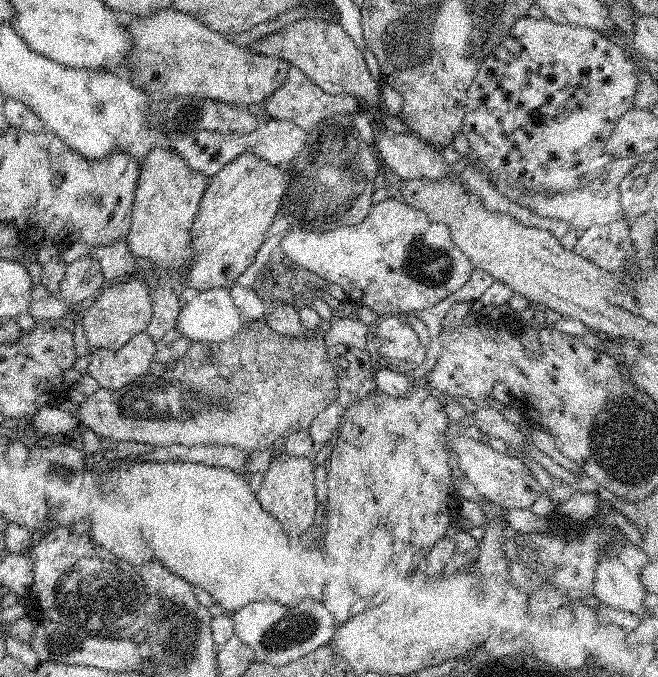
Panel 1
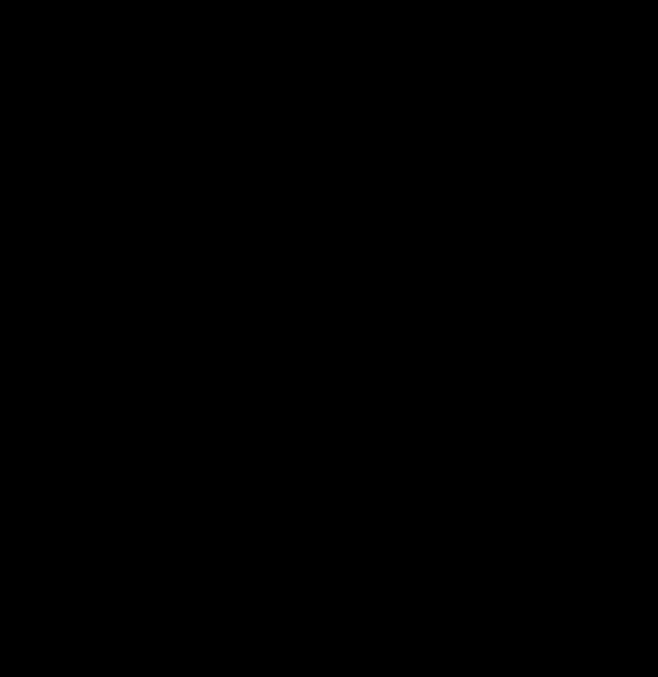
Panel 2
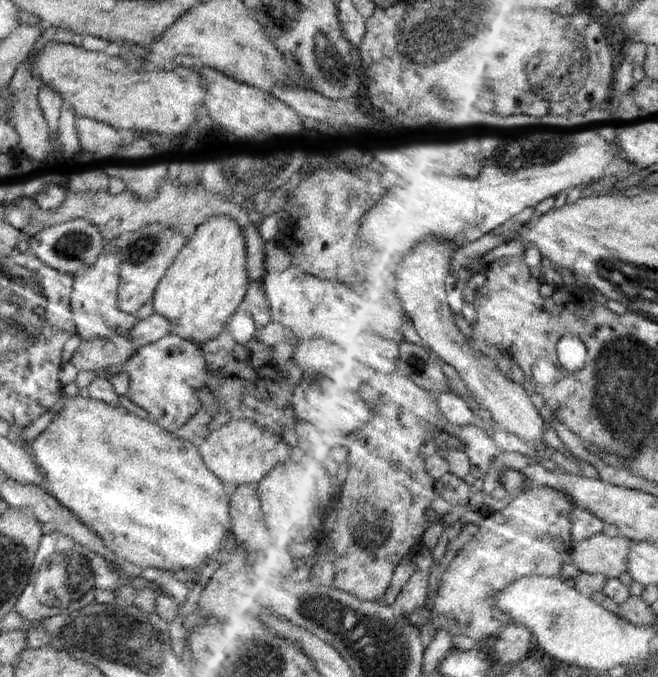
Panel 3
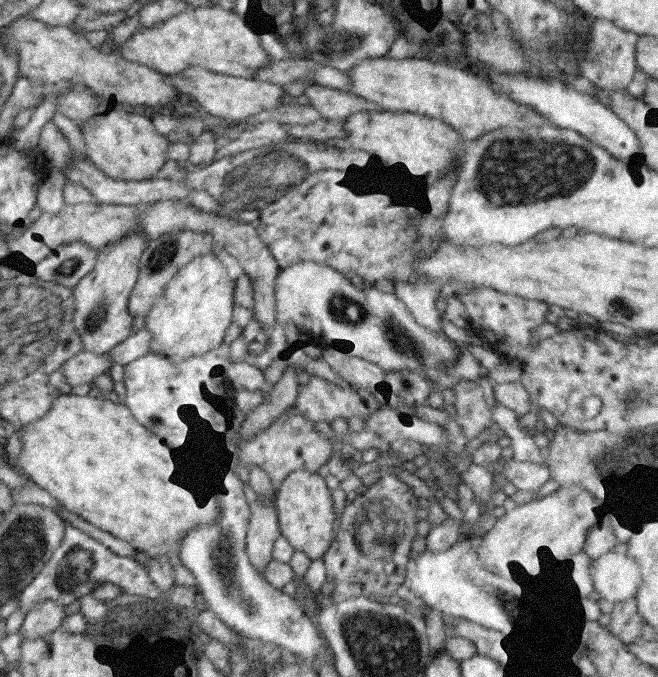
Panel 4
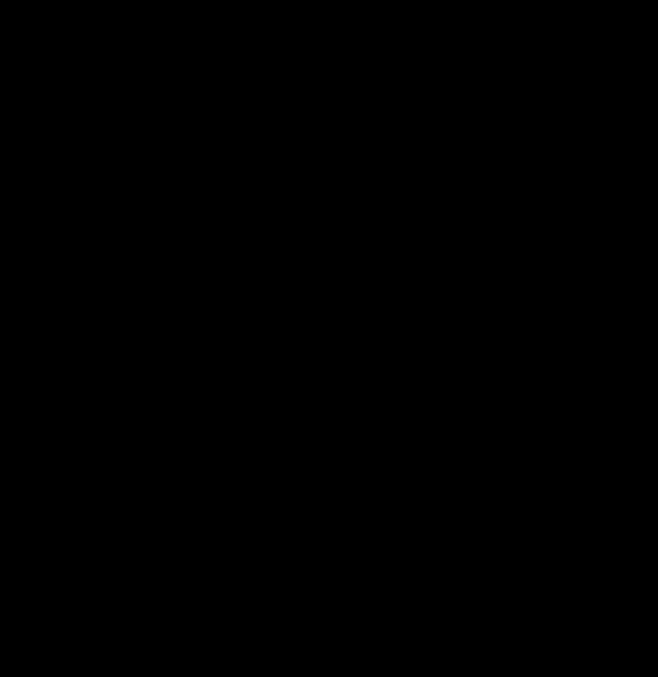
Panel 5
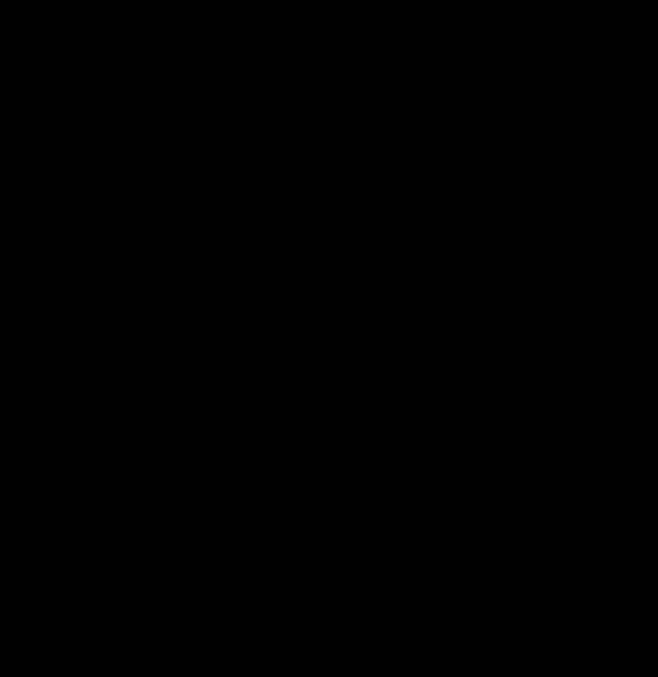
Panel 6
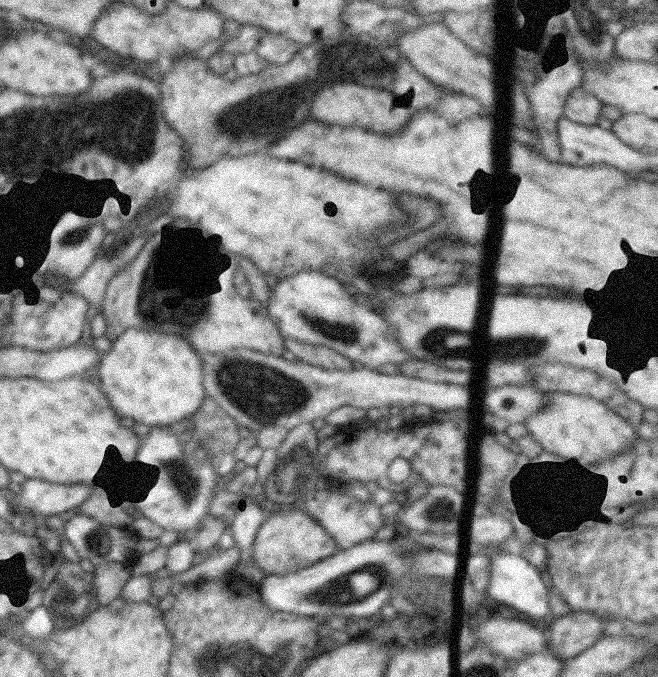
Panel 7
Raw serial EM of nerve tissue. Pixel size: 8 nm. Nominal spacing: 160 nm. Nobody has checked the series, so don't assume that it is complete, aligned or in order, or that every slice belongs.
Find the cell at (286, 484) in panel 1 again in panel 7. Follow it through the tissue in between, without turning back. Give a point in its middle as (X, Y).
(288, 543)

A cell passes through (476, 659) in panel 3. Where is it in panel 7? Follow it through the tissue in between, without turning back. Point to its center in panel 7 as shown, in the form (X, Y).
(540, 669)

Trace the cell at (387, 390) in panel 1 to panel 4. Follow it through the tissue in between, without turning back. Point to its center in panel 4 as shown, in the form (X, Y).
(356, 373)

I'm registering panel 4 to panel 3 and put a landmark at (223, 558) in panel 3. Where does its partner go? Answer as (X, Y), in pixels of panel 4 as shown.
(248, 560)

